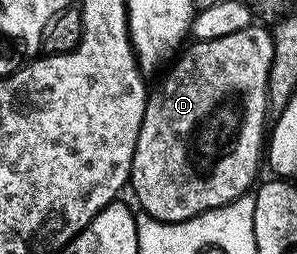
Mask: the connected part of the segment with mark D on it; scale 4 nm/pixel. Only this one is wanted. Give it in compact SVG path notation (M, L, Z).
M252 22L247 28L237 30L236 33L226 34L221 38L212 40L196 39L193 46L184 47L181 55L170 65L171 73L159 84L159 89L152 91L147 97L145 114L141 122L141 130L137 134L137 146L131 163L131 179L129 181L129 192L135 195L137 203L143 207L142 211L166 224L173 222L185 222L205 210L213 210L233 202L239 196L246 196L252 191L256 183L255 175L259 172L259 160L265 156L265 133L269 128L269 97L267 87L269 86L269 70L273 66L273 50L275 49L274 35L266 27Z

